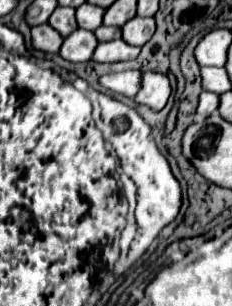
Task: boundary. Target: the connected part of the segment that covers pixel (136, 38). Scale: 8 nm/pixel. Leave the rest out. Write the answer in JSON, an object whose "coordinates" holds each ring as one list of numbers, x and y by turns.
{"coordinates":[[133,17,121,27,121,39,129,45,143,47,155,31,155,19,153,17]]}

